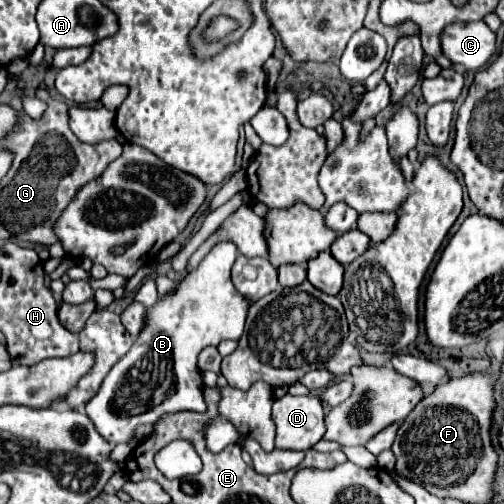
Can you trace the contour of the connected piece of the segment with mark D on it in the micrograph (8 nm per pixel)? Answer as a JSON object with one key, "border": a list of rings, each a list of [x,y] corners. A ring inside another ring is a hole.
{"border":[[[286,394],[274,400],[272,420],[276,424],[276,448],[310,450],[326,432],[324,417],[318,396]]]}

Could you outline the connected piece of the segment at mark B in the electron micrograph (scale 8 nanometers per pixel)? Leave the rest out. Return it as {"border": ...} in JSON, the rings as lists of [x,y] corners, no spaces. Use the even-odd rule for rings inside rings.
{"border":[[[232,242],[216,244],[194,270],[180,278],[170,294],[158,298],[158,302],[146,310],[144,328],[134,340],[130,352],[126,352],[126,356],[122,356],[122,360],[118,360],[118,364],[110,368],[98,394],[86,404],[86,414],[104,440],[108,440],[110,444],[130,442],[138,424],[154,424],[166,412],[206,410],[202,398],[204,382],[202,374],[198,374],[198,354],[208,346],[218,346],[222,340],[240,340],[250,308],[246,296],[242,296],[230,280],[230,271],[237,257],[238,251]]]}

